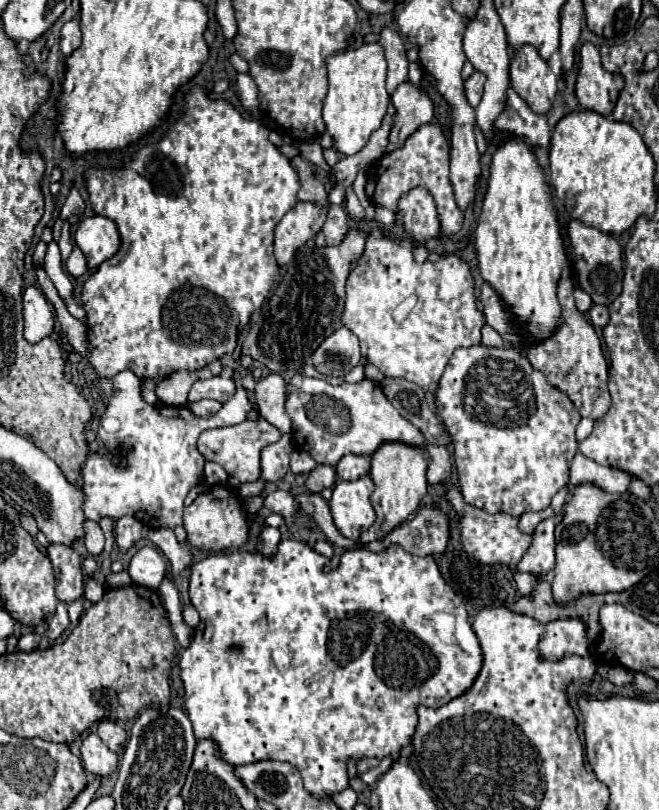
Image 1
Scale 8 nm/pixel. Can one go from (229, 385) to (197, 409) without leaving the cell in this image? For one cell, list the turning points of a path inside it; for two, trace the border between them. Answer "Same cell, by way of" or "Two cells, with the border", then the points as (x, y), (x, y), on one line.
Two cells, with the border (187, 404), (194, 404), (195, 402), (198, 402), (202, 399), (213, 399), (222, 402), (224, 405)

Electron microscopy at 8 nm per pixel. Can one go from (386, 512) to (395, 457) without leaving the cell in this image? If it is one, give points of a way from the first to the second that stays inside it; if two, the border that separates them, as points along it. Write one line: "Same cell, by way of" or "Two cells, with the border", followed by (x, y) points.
Same cell, by way of (385, 511)

